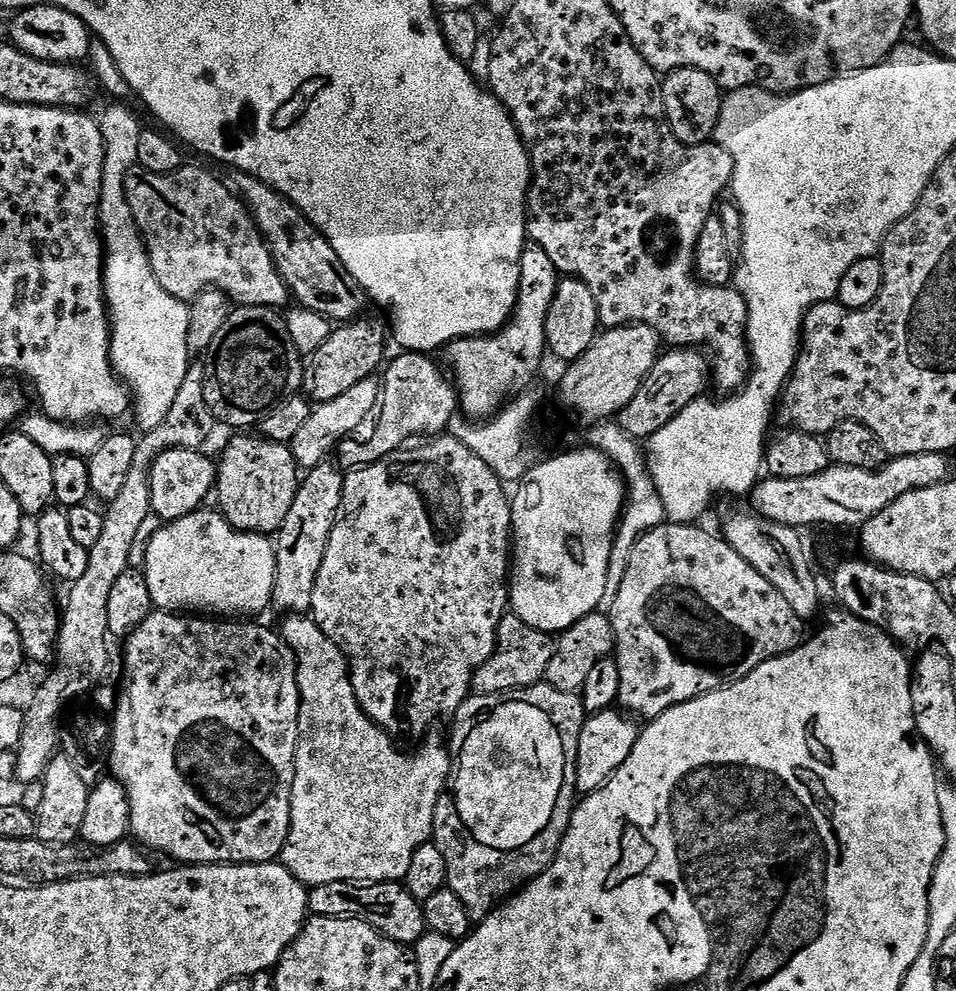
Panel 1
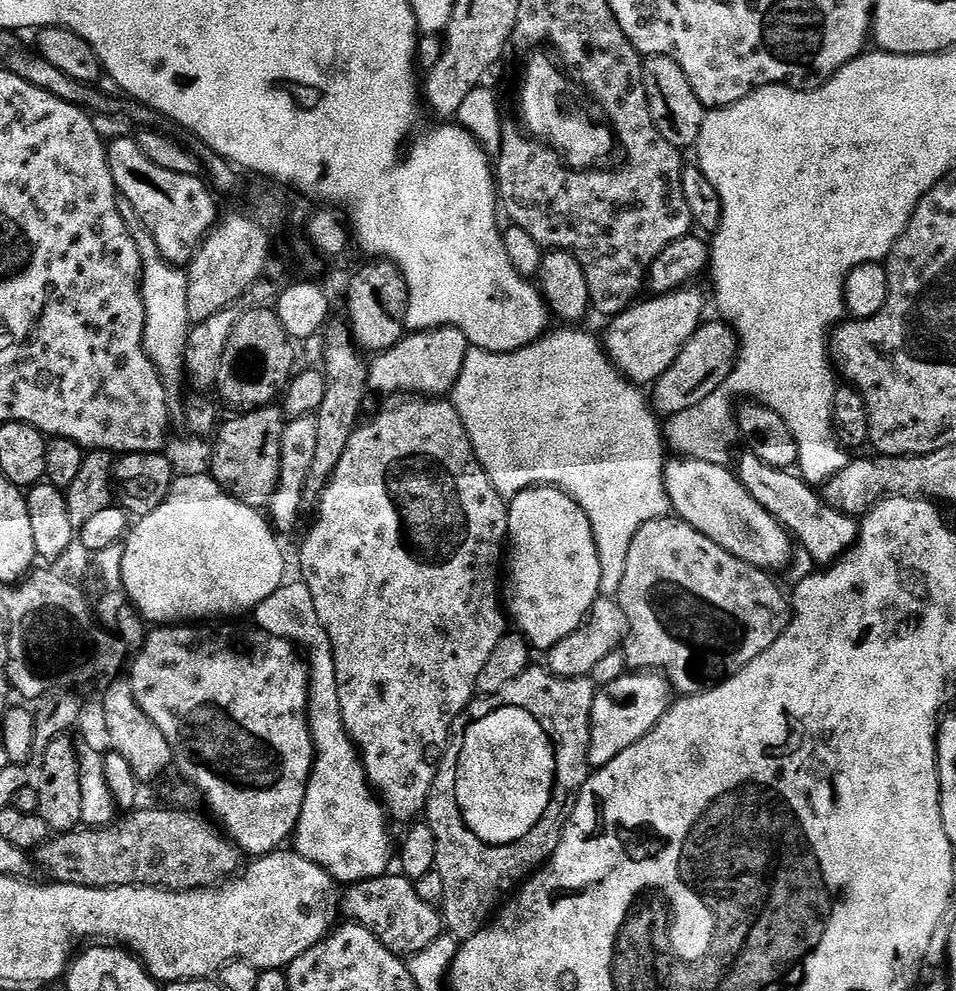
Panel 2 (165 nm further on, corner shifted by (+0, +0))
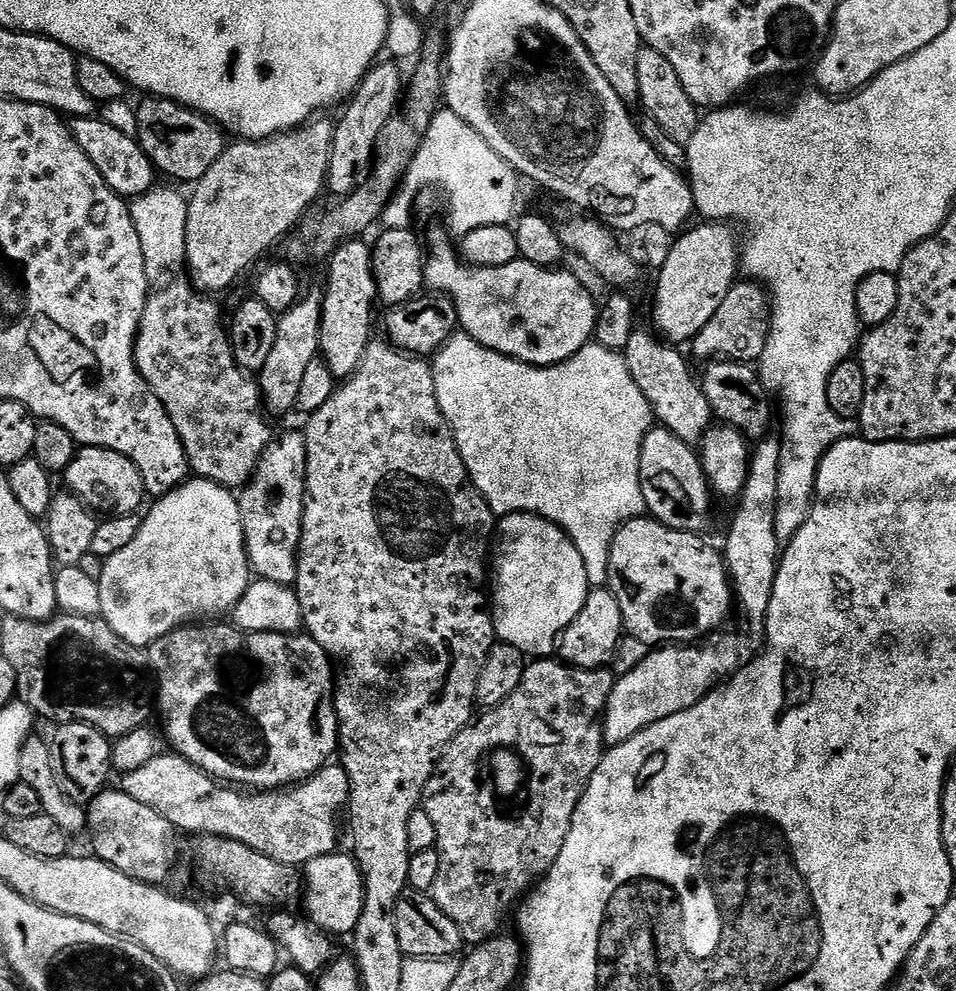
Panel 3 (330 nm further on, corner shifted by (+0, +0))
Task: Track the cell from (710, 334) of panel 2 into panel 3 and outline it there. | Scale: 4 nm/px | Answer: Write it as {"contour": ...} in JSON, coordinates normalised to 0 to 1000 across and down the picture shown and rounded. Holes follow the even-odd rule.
{"contour":[[[781,281],[767,286],[764,297],[755,301],[755,309],[747,313],[747,321],[734,329],[729,339],[724,340],[722,352],[735,365],[745,365],[750,361],[771,363],[773,367],[787,367],[794,364],[797,353],[808,332],[808,304],[802,291]]]}

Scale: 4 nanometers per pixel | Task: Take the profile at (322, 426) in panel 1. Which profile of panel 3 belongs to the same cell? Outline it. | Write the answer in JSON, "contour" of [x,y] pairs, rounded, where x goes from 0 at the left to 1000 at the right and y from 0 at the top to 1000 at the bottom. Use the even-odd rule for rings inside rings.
{"contour":[[[317,435],[297,436],[278,450],[263,484],[250,497],[259,565],[273,585],[309,590],[318,522],[320,446]]]}

